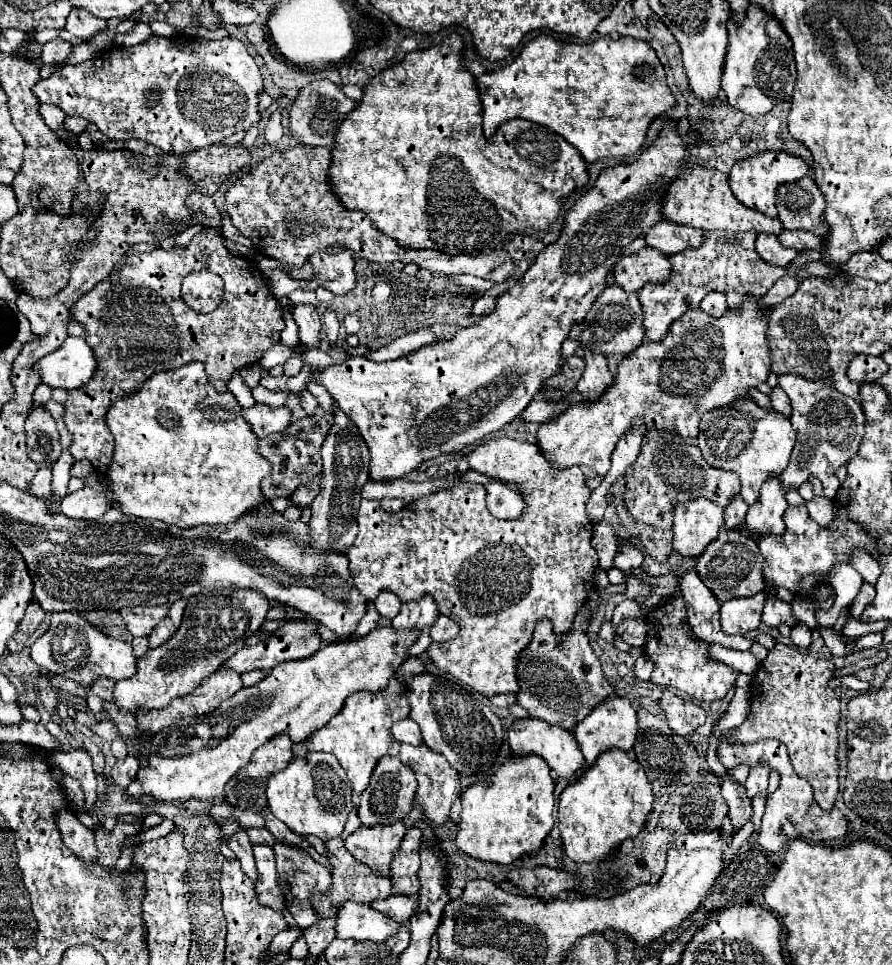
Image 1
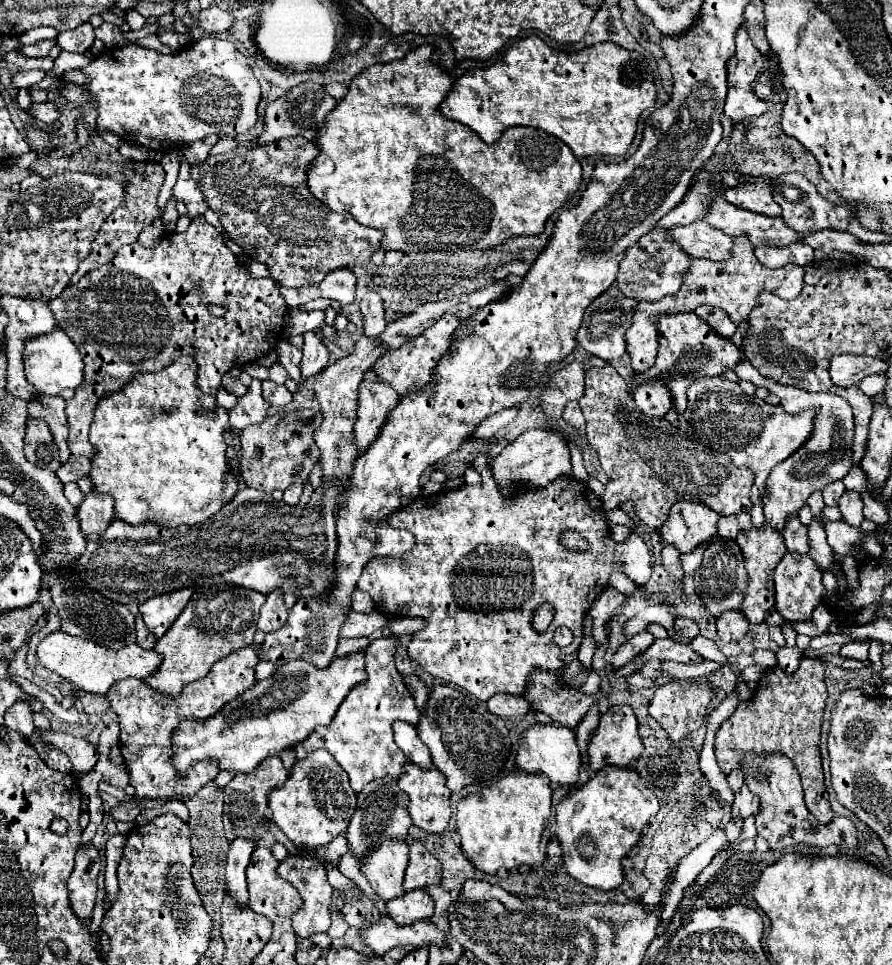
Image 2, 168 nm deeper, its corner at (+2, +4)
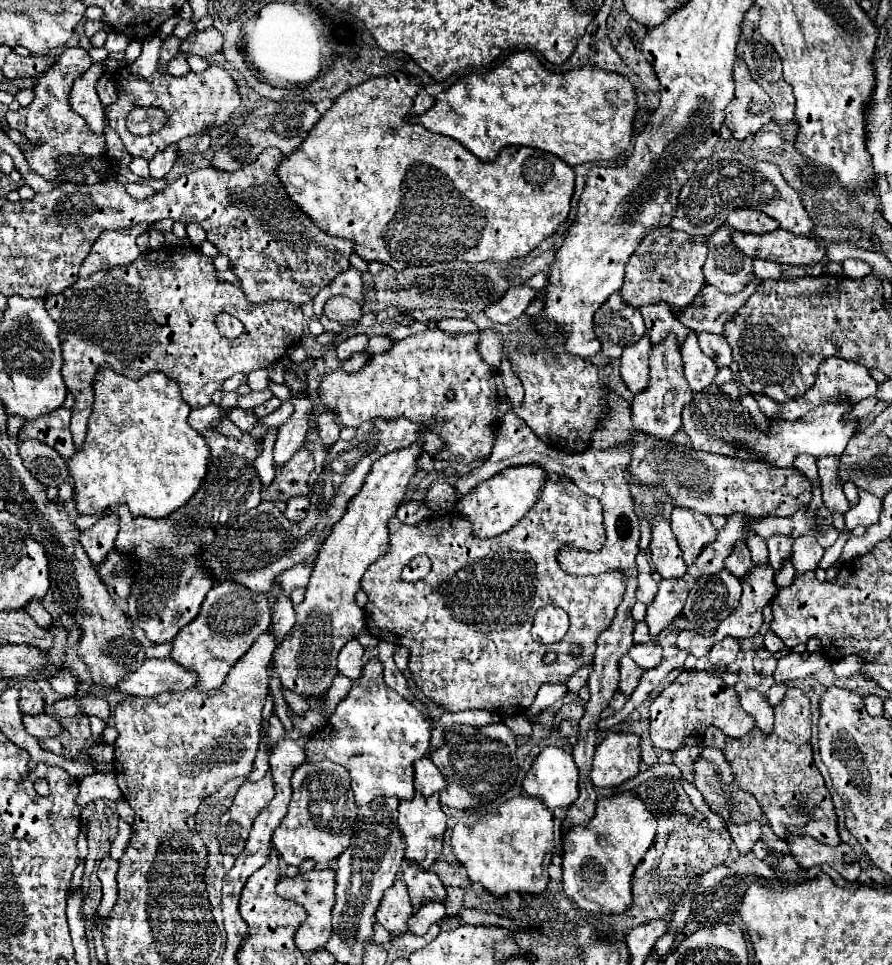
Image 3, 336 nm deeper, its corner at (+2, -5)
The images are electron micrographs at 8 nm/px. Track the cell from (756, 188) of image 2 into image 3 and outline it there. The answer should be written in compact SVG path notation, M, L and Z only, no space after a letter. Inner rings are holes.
M734 209L726 223L730 229L738 229L744 233L766 233L766 231L776 231L780 225L774 219L768 219L768 215L752 209Z

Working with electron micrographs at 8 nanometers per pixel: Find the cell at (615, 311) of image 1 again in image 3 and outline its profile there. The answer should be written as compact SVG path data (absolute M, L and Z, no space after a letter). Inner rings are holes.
M618 293L610 295L594 315L594 333L602 343L602 353L610 361L620 359L624 347L634 345L646 333L642 315L624 303Z

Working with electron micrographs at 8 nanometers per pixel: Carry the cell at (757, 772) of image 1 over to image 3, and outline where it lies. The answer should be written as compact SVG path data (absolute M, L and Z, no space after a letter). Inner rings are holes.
M728 823L726 827L728 827L728 831L730 831L730 835L732 835L740 853L750 851L762 835L760 823Z

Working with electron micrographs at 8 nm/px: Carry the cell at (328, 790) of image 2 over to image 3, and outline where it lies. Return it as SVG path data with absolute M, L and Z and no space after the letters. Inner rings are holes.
M332 761L302 763L292 775L292 791L288 813L272 835L272 845L288 865L296 867L306 857L314 861L336 859L348 847L356 819L356 803L348 771Z

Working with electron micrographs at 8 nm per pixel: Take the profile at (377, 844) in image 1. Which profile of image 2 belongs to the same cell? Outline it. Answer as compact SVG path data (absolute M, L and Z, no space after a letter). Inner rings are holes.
M384 842L380 850L374 850L364 858L364 876L368 878L372 890L384 900L404 896L402 880L408 866L408 846L406 842Z

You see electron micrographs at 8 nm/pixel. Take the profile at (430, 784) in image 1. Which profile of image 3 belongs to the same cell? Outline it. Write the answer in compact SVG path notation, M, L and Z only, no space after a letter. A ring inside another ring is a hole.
M414 795L410 801L400 801L398 807L398 827L406 837L406 859L418 861L422 869L428 869L442 851L442 835L446 831L446 815L442 811L438 795Z

